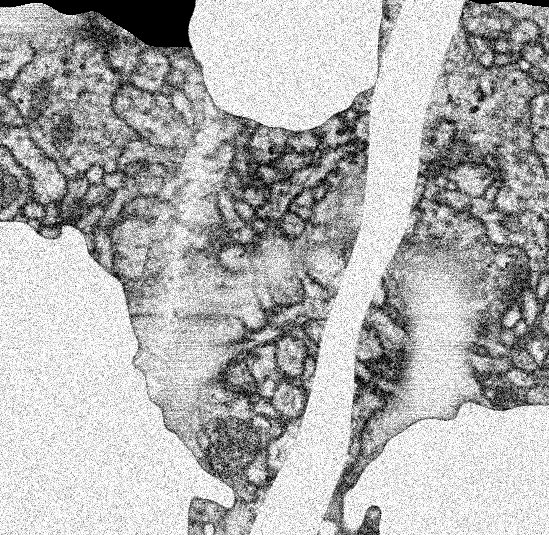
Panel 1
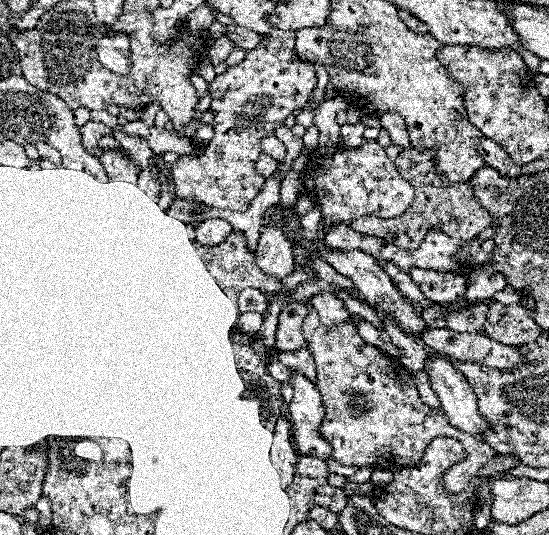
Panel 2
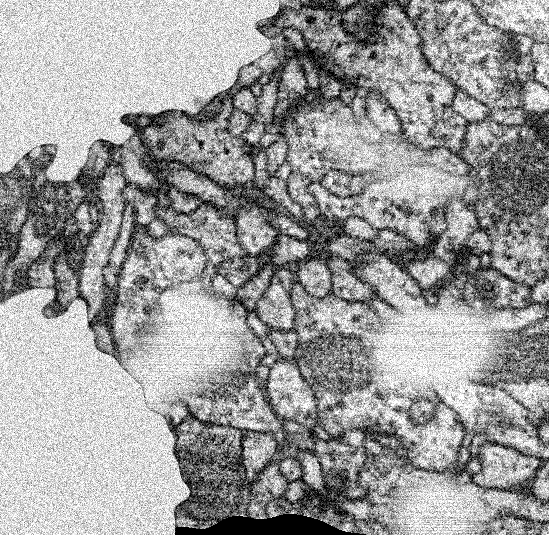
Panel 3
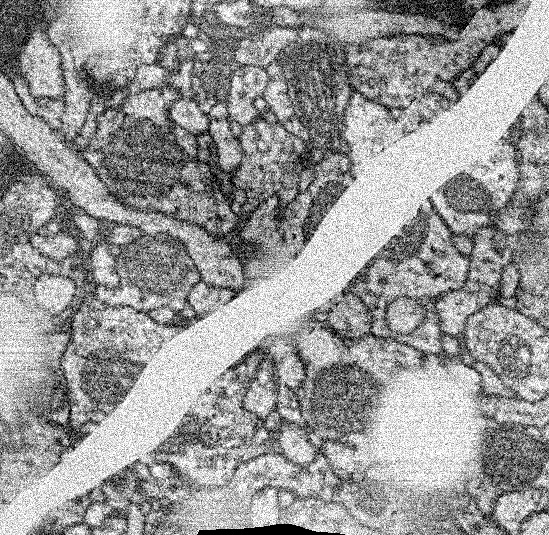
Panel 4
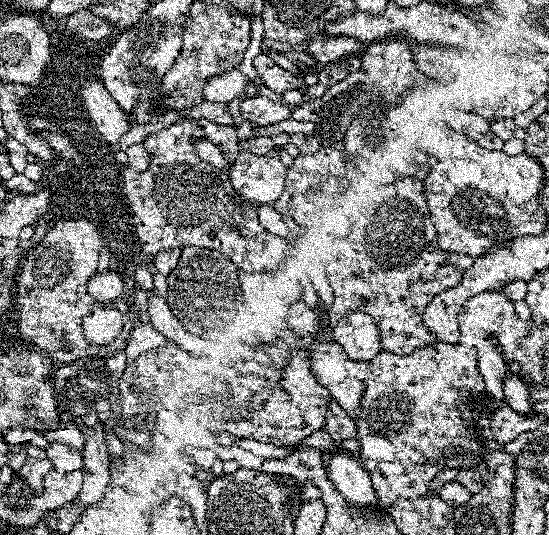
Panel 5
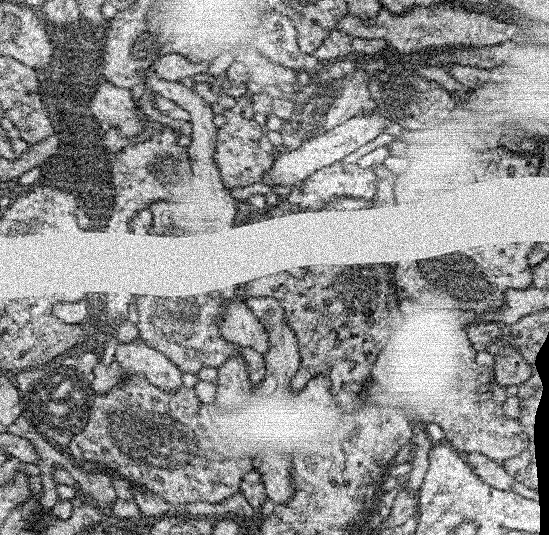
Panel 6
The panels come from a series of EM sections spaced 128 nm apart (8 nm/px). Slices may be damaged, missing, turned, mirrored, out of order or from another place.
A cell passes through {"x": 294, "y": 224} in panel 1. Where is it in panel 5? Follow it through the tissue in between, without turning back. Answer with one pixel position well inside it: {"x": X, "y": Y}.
{"x": 210, "y": 153}

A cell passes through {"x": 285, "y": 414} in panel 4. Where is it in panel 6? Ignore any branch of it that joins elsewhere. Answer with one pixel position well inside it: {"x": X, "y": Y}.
{"x": 253, "y": 491}

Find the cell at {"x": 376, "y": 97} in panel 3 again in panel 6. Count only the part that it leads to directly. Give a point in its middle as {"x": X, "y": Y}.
{"x": 343, "y": 312}

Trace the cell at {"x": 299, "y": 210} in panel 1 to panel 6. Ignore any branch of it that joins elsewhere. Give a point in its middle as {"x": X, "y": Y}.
{"x": 219, "y": 209}

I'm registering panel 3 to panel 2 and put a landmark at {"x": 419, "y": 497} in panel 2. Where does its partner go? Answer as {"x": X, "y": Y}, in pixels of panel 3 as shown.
{"x": 398, "y": 459}

